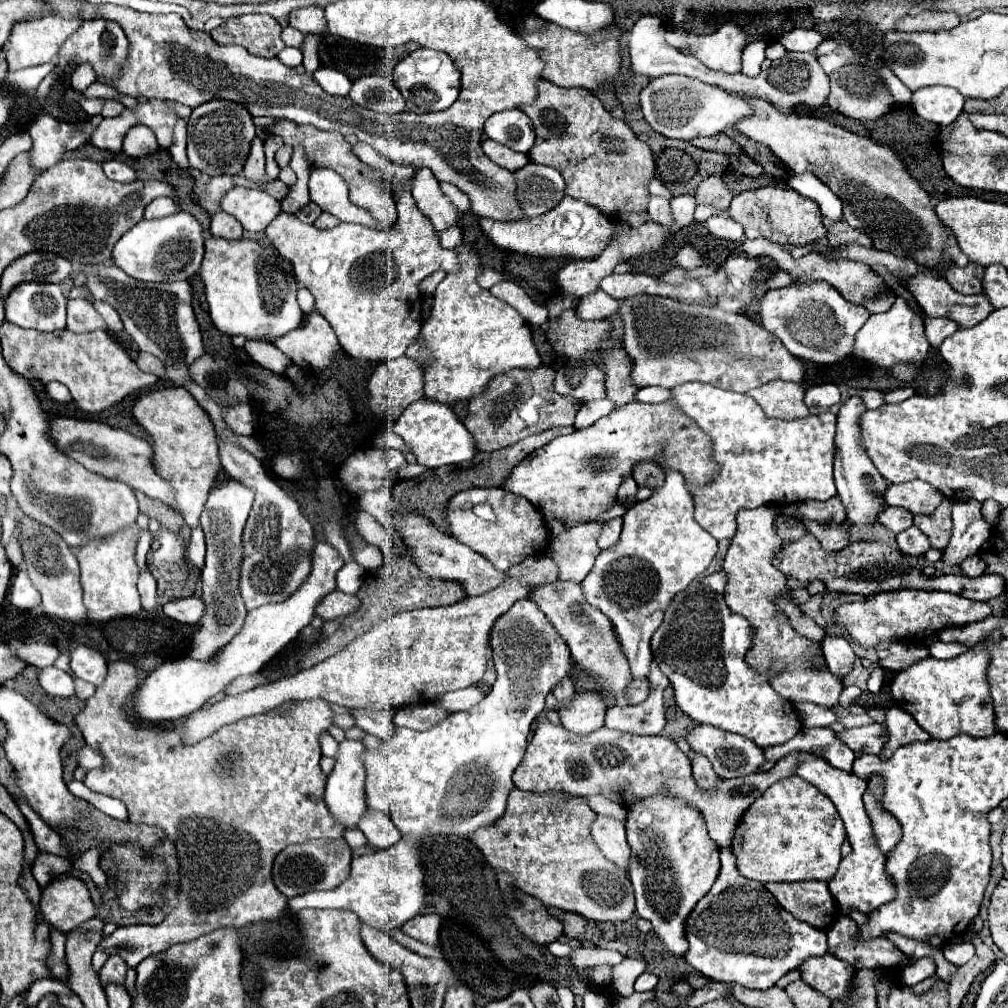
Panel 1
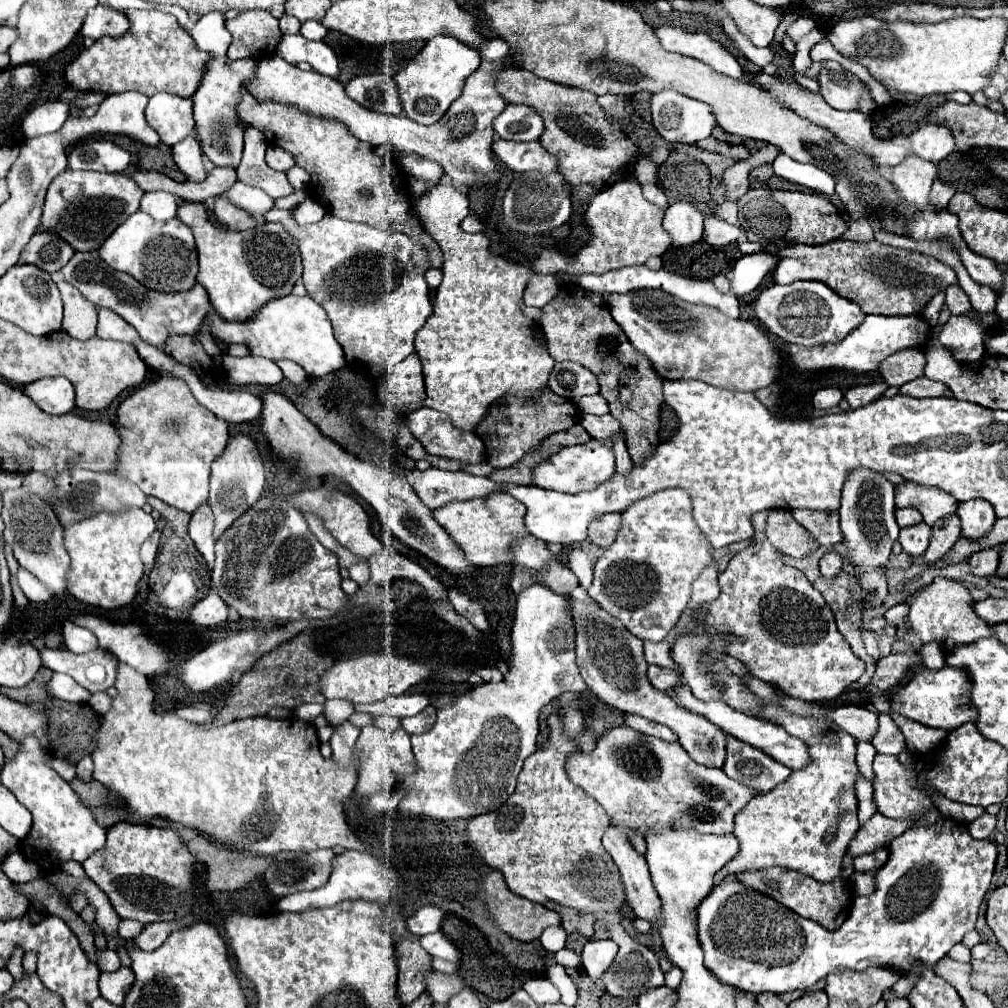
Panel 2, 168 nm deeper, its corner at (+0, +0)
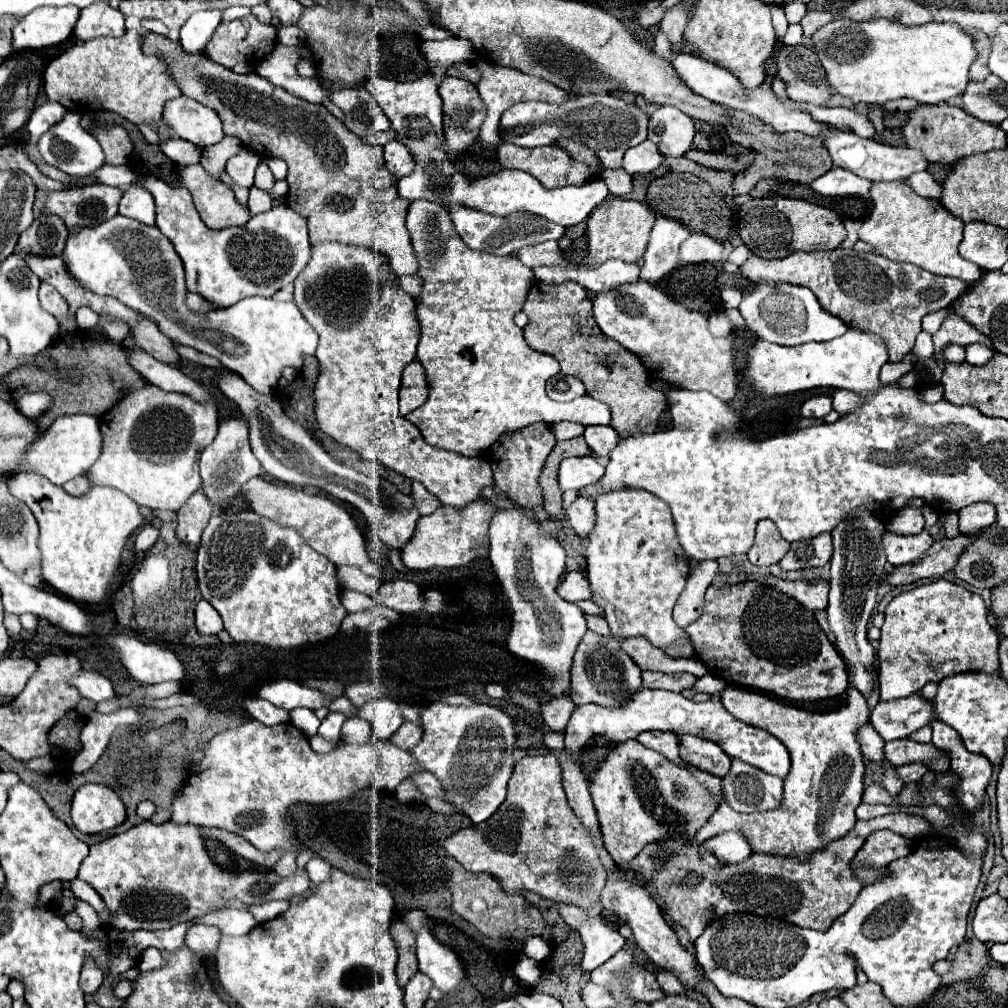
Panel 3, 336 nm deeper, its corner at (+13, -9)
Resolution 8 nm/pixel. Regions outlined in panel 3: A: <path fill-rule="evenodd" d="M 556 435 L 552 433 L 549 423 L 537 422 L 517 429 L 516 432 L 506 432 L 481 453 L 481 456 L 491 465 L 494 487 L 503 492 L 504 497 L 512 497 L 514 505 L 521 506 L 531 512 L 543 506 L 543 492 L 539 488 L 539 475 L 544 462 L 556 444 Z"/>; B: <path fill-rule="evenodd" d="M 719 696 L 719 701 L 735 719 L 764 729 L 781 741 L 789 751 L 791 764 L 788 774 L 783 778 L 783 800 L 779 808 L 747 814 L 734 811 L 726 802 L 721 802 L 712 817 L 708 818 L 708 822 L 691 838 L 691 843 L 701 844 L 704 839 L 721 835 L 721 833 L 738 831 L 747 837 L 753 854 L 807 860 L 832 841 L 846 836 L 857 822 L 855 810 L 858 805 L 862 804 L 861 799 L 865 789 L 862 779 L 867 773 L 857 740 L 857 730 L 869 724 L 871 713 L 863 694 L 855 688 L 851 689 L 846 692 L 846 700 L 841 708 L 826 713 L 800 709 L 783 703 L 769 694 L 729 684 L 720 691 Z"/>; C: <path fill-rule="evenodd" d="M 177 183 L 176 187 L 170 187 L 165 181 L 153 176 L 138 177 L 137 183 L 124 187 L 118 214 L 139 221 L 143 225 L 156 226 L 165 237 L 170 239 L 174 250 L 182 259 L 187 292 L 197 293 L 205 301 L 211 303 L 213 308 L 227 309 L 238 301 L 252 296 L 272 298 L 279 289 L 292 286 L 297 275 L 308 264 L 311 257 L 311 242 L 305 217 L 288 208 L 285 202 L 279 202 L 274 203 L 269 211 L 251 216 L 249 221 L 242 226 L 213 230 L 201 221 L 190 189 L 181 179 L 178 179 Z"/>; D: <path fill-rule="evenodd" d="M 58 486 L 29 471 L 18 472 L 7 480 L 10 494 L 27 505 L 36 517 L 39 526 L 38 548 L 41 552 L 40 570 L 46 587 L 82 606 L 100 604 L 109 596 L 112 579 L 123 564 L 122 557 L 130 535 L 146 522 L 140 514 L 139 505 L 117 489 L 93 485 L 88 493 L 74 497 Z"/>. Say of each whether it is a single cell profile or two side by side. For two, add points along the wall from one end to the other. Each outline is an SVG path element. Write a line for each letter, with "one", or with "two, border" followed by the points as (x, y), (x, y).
A: one
B: one
C: two, border (137, 183), (142, 185), (151, 194), (154, 201), (155, 225)
D: one

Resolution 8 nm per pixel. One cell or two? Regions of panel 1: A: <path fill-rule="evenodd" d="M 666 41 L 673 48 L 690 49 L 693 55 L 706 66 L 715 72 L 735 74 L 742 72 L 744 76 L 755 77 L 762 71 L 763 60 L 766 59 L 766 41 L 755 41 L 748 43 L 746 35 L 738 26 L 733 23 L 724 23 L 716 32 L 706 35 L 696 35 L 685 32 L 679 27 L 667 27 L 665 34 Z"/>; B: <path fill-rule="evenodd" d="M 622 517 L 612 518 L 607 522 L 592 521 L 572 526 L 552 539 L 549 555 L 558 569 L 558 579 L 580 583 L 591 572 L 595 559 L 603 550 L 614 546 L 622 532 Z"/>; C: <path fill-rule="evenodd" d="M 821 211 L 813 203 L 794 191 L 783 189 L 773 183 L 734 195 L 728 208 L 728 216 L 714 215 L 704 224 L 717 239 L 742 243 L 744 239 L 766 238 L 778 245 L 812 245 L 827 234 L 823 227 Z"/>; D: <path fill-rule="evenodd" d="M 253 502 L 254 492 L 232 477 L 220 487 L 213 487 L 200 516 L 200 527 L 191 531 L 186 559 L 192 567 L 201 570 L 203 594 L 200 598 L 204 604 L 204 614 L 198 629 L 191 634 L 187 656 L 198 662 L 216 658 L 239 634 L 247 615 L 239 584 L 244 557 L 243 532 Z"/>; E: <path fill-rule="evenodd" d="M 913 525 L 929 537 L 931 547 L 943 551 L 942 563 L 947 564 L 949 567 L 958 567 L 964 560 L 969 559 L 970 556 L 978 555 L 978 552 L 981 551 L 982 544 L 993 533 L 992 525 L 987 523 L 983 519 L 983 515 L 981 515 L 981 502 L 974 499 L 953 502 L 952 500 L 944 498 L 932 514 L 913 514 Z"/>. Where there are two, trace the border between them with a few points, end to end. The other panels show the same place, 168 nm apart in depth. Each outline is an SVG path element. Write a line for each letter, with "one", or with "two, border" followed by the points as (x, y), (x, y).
A: two, border (748, 43), (741, 51), (741, 70)
B: two, border (604, 523), (597, 536), (597, 545), (602, 550)
C: two, border (729, 214), (743, 229), (746, 238)
D: two, border (200, 526), (205, 542), (205, 557), (201, 570)
E: two, border (954, 502), (951, 508), (951, 532), (943, 550)

